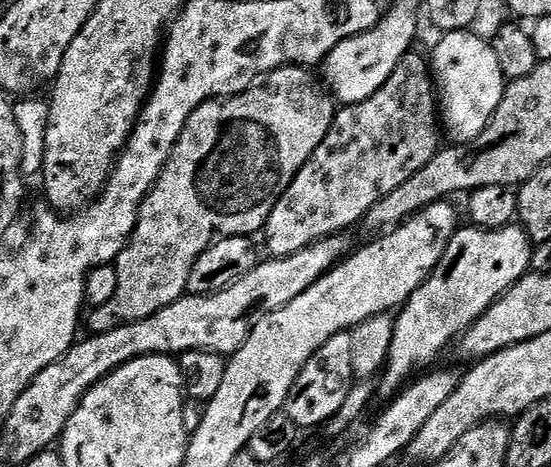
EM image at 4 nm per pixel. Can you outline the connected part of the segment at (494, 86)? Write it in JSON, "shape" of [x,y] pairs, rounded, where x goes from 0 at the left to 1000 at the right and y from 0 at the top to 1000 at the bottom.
{"shape":[[[855,64],[815,66],[797,77],[791,103],[780,116],[780,141],[788,163],[788,176],[795,188],[795,236],[802,248],[802,272],[822,308],[858,306],[862,298],[882,276],[882,268],[893,255],[893,246],[904,233],[904,225],[915,206],[918,171],[911,152],[911,139],[904,135],[904,122],[897,113],[891,90],[884,81],[869,84],[857,75]]]}

